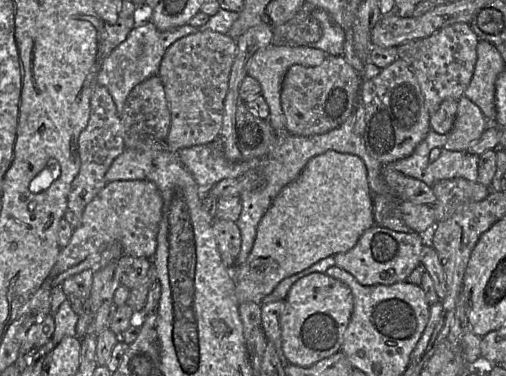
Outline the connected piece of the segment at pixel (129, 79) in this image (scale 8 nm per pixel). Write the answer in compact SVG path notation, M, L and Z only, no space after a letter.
M147 16L140 18L126 40L104 59L97 78L98 84L104 86L112 96L120 115L133 88L144 80L159 74L160 65L167 49L182 37L198 31L197 27L189 24L173 30L160 31Z

